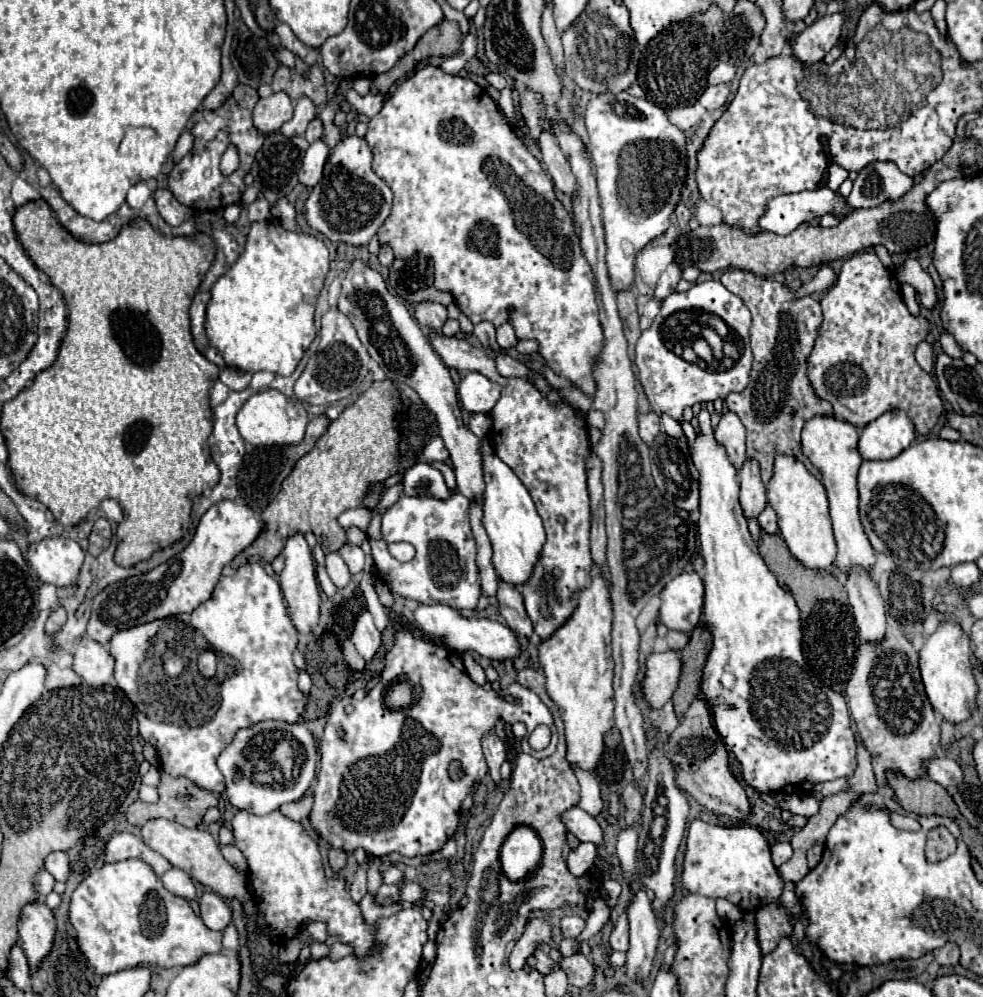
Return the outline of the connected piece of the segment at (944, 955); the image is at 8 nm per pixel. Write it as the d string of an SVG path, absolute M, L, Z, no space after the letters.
M947 942L943 948L935 950L935 960L941 966L955 966L959 962L959 946L955 942Z

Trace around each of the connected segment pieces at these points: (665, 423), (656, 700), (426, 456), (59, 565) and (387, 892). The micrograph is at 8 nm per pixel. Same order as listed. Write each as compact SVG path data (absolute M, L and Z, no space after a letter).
M661 414L661 430L663 430L663 432L669 432L669 436L677 436L679 440L685 440L679 422L673 420L673 418L667 416L667 414Z
M669 650L663 654L647 656L645 666L647 666L645 678L639 682L643 700L649 704L651 710L659 710L677 688L677 680L681 674L681 660L677 652Z
M433 436L433 438L427 442L427 446L423 448L423 454L421 454L421 460L423 460L423 462L437 462L437 460L445 462L447 458L449 458L449 450L445 448L441 436Z
M63 536L39 540L27 550L27 562L35 570L37 578L61 588L77 582L83 556L81 546L75 540L65 540Z
M383 884L377 890L377 896L375 896L377 906L387 906L387 904L393 904L397 900L399 900L399 888L395 884Z

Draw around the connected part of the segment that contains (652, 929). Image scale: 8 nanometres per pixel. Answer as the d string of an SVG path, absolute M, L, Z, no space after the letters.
M643 888L633 890L631 902L627 906L629 920L629 952L627 952L627 976L643 980L649 976L657 942L659 942L659 922L653 912L651 900Z

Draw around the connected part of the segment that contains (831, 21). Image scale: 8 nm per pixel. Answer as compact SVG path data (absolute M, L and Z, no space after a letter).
M825 14L823 18L815 20L811 26L807 26L793 44L793 54L805 64L811 66L825 58L825 54L835 46L835 42L841 36L843 26L843 14Z

